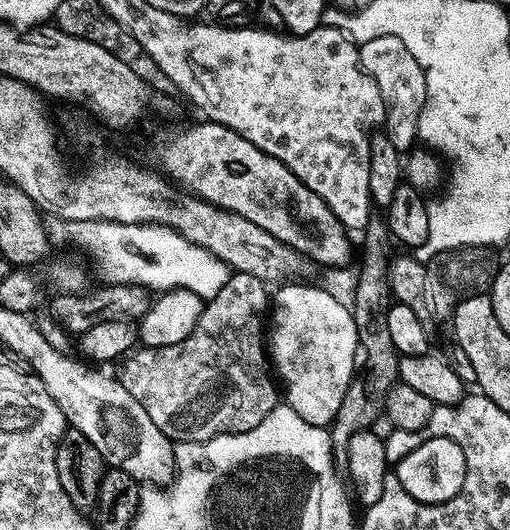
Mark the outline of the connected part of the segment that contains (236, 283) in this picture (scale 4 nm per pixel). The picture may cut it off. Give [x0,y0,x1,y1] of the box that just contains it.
[120,272,280,442]

